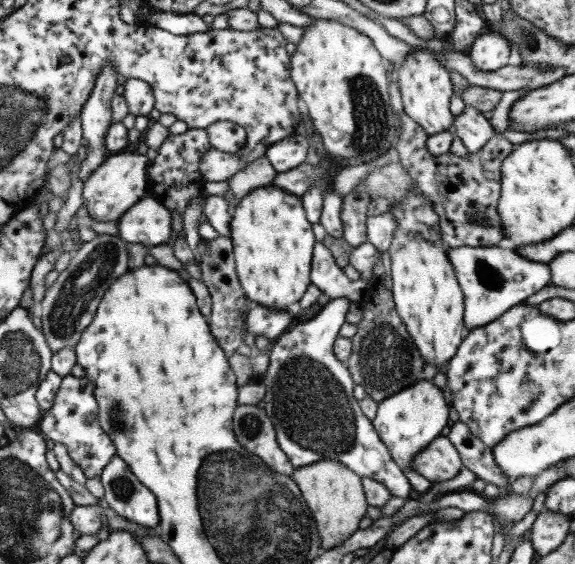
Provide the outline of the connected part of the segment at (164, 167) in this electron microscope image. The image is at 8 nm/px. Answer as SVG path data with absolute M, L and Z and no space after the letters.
M189 128L183 134L167 134L156 149L157 155L147 168L146 194L153 196L157 202L169 209L169 213L177 210L183 224L183 211L193 196L199 195L201 206L207 194L203 190L204 179L199 174L199 159L211 149L205 129Z

